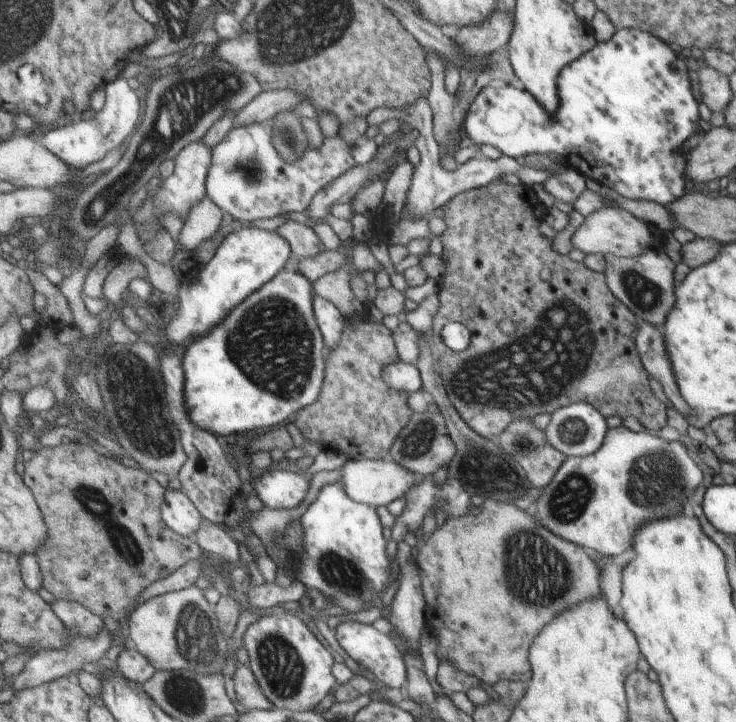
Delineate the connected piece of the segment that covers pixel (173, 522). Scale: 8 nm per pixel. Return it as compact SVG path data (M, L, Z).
M166 490L166 500L162 504L162 517L169 528L181 536L194 539L205 519L195 503L182 491Z

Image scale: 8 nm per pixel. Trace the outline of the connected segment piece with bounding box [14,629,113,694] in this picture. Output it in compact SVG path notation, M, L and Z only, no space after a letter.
M102 630L97 636L91 637L75 637L72 644L67 649L54 651L41 651L31 660L27 661L25 668L15 678L15 686L17 689L14 694L25 689L32 689L39 685L51 682L59 677L64 677L71 674L78 674L87 665L95 662L100 662L103 659L103 654L113 646L113 638L109 636L107 630Z

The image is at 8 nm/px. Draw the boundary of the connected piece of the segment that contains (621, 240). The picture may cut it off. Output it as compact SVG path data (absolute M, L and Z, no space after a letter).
M603 207L588 214L583 222L576 228L570 238L572 248L577 248L585 254L599 252L599 254L612 254L618 257L629 257L640 255L651 247L653 240L661 240L661 234L647 226L646 222L639 220L633 214L617 207Z

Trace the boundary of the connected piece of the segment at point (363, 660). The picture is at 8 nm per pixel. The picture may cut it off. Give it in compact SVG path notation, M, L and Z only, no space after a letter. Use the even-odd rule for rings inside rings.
M355 620L340 622L335 628L336 641L345 651L345 654L352 658L357 665L363 666L387 687L399 689L406 684L405 668L403 666L402 654L399 646L393 638L377 631L371 624L364 624Z

